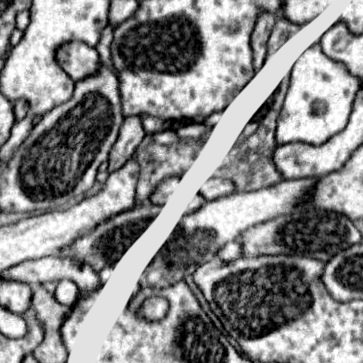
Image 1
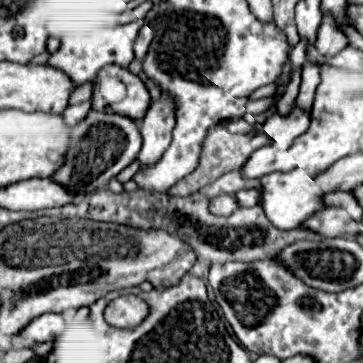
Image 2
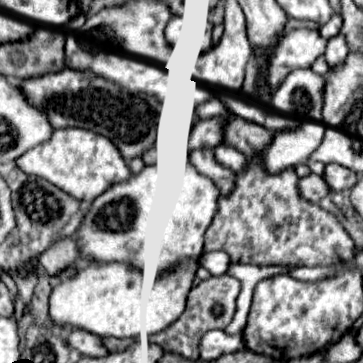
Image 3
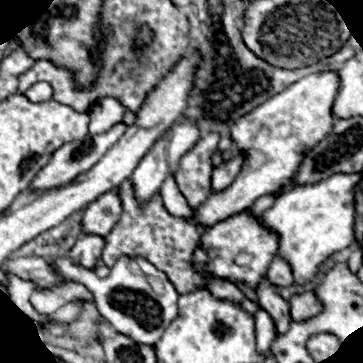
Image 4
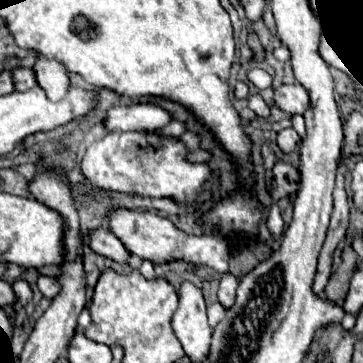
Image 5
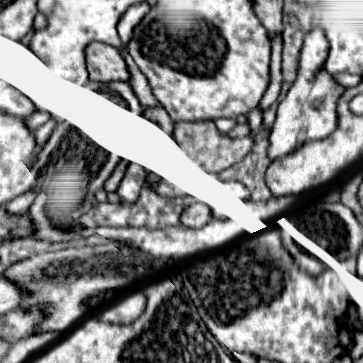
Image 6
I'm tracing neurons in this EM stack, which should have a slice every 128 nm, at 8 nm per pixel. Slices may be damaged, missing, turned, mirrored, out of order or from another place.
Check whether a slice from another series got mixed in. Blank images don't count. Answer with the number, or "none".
5

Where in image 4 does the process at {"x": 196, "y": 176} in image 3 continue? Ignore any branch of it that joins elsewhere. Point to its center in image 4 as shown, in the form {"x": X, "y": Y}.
{"x": 162, "y": 159}

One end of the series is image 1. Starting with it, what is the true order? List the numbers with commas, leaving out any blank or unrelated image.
1, 6, 2, 4, 3

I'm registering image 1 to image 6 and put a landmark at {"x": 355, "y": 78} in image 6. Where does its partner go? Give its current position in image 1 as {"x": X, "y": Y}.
{"x": 354, "y": 80}

